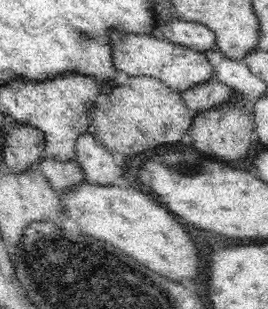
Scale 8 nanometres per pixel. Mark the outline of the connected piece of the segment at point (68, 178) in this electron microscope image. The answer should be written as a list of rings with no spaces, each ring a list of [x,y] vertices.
[[[43,157],[37,164],[39,171],[58,193],[84,183],[86,178],[76,159],[60,161],[53,157]]]

